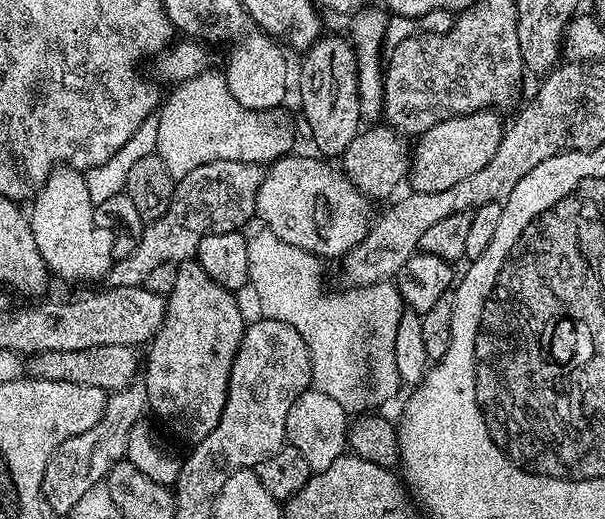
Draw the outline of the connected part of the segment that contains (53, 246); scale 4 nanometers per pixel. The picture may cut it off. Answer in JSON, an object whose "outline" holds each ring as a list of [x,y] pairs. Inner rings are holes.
{"outline":[[[66,165],[52,170],[30,207],[33,241],[37,241],[37,249],[41,249],[41,257],[46,261],[47,270],[52,276],[60,275],[71,283],[106,280],[113,256],[99,248],[101,232],[93,221],[95,203],[90,200],[84,172]]]}

